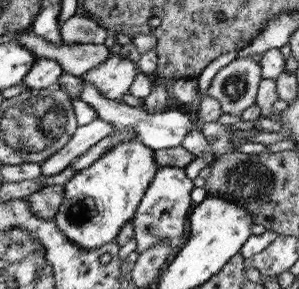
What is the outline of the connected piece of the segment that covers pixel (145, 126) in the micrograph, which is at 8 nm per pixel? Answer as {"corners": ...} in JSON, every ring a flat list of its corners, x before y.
{"corners":[[84,75,79,78,84,81,81,101,97,111,97,118,111,123,113,133,123,129,133,129,135,139,141,140,145,146,157,150,179,146,185,135,192,129,191,117,186,112,181,113,177,109,169,109,164,113,147,114,143,107,130,107,123,102,117,103,115,100,106,99,90,82,84,79]]}

